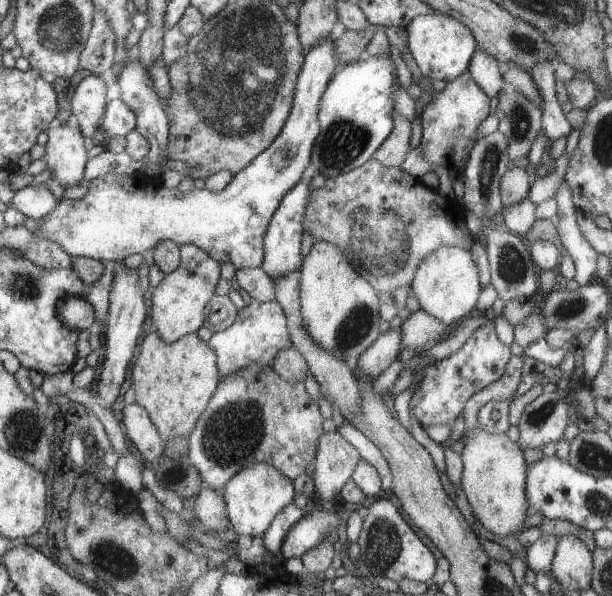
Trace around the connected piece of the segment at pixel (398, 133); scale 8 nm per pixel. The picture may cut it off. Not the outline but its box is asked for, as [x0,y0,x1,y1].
[374,114,410,168]

